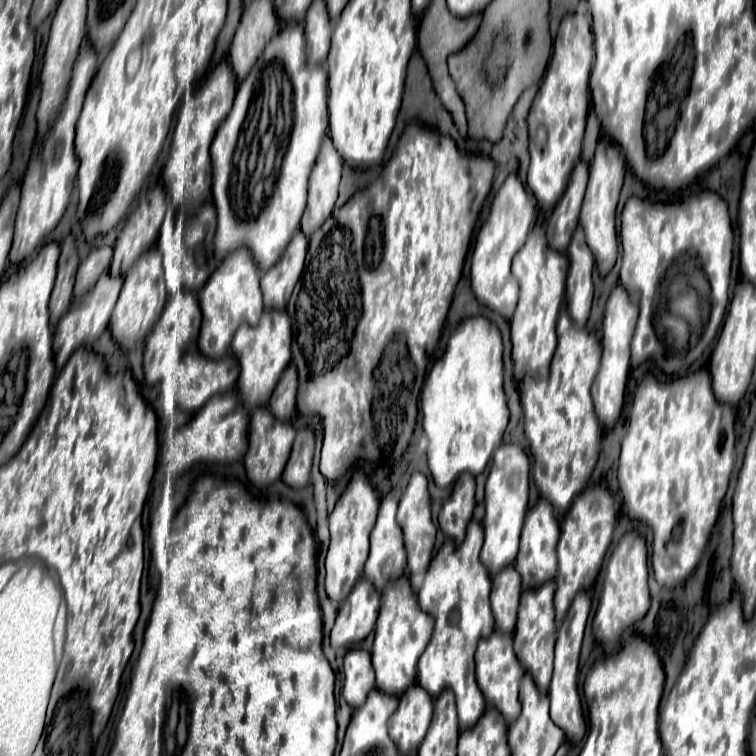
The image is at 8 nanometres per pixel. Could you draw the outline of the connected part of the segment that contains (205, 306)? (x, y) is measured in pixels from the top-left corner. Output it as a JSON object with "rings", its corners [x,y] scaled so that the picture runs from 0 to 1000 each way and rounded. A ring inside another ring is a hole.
{"rings":[[[311,331],[311,336],[300,336],[295,347],[282,357],[279,368],[261,384],[261,397],[266,405],[269,426],[261,447],[261,458],[266,468],[276,474],[292,474],[300,468],[306,447],[313,431],[327,423],[332,431],[340,429],[348,413],[348,386],[343,381],[343,357],[337,357],[337,347],[332,347],[332,336],[327,331]]]}

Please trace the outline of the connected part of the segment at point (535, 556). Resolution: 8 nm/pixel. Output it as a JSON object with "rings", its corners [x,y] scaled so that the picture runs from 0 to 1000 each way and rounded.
{"rings":[[[716,659],[700,677],[697,685],[692,690],[692,701],[689,701],[689,717],[687,717],[687,730],[684,730],[684,741],[681,741],[681,751],[689,759],[692,767],[692,780],[697,778],[710,778],[724,767],[734,765],[734,754],[737,754],[737,738],[734,738],[734,722],[739,714],[739,688],[734,683],[734,677],[729,675],[729,667]]]}

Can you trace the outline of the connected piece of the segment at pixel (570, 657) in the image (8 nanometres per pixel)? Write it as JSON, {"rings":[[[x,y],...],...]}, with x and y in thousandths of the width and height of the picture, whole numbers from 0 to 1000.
{"rings":[[[769,780],[750,815],[745,817],[739,833],[737,833],[737,852],[734,852],[734,886],[726,907],[726,923],[729,923],[729,952],[747,968],[750,979],[769,979],[774,974],[774,952],[771,952],[771,939],[769,939],[769,926],[763,918],[763,878],[766,878],[766,860],[769,860],[769,847],[771,847],[771,833],[774,823],[782,807],[782,794],[774,780]]]}

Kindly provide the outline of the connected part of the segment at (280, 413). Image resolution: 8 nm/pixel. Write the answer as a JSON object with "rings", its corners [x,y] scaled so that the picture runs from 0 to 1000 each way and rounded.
{"rings":[[[382,479],[380,489],[372,495],[356,526],[356,540],[369,556],[385,556],[385,548],[390,542],[390,521],[393,521],[393,492],[388,479]]]}

